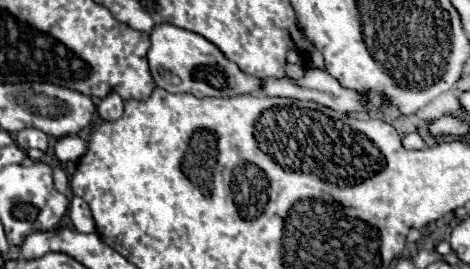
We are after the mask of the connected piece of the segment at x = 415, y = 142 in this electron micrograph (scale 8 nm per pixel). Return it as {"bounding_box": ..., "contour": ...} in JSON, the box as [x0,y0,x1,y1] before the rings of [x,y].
{"bounding_box":[401,132,427,150],"contour":[[[417,132],[405,134],[405,136],[401,138],[401,142],[403,142],[403,146],[405,146],[405,148],[411,148],[411,150],[421,150],[421,148],[425,148],[425,146],[427,146],[427,144],[425,144],[425,140],[423,140]]]}

